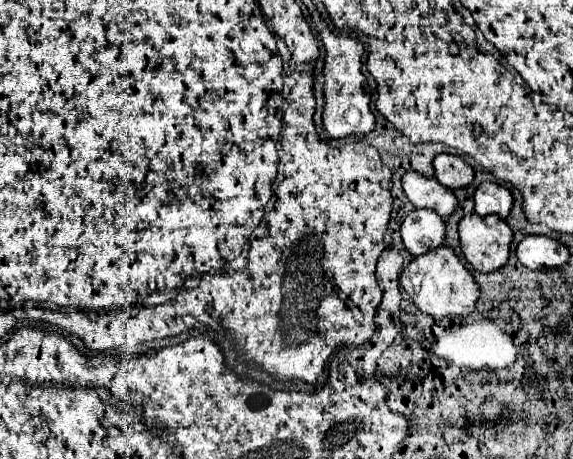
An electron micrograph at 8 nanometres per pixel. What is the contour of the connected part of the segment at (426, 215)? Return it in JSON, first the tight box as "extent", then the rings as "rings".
{"extent":[401,209,445,255],"rings":[[[413,209],[401,225],[401,237],[411,255],[425,255],[443,245],[445,221],[431,209]]]}

